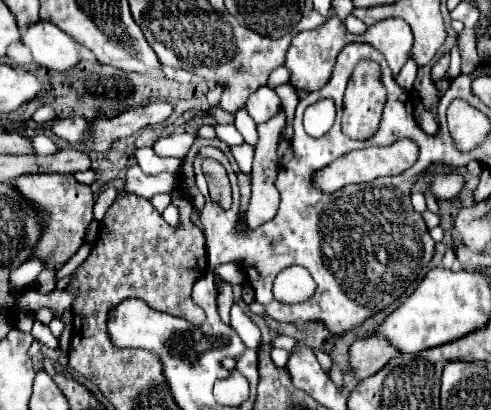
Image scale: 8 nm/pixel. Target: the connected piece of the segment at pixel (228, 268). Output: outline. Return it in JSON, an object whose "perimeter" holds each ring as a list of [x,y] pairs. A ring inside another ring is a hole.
{"perimeter":[[[226,263],[215,268],[215,273],[220,275],[225,281],[232,285],[243,285],[245,281],[244,273],[237,263]]]}

